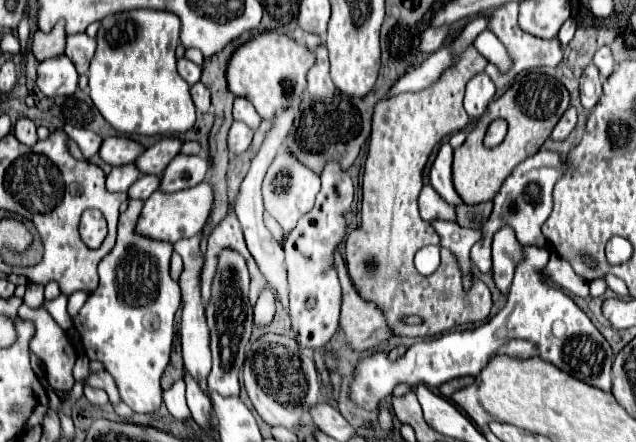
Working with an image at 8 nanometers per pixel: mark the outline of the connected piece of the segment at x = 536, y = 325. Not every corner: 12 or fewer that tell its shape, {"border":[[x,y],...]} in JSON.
{"border":[[523,246],[505,308],[479,328],[363,356],[349,400],[437,388],[495,354],[539,356],[611,392],[615,354]]}

